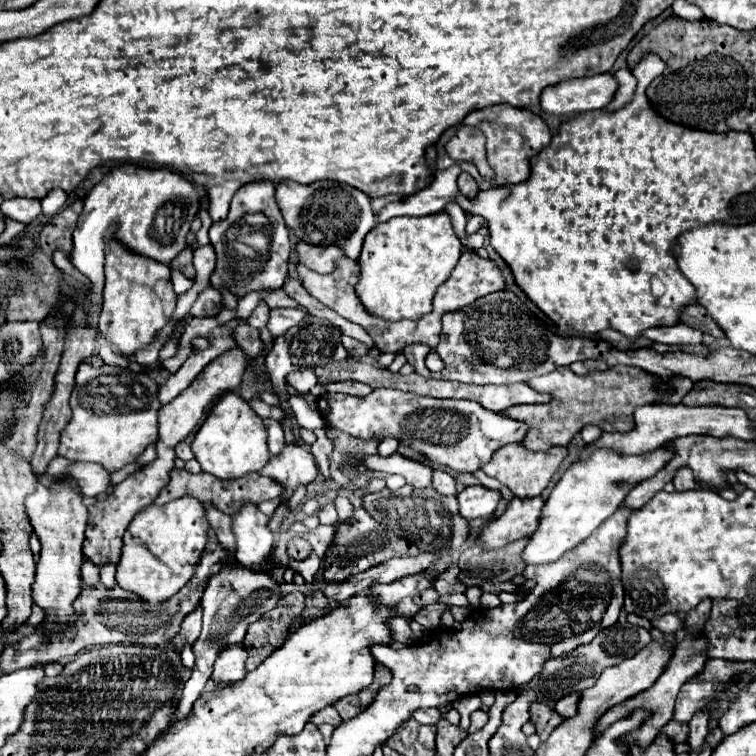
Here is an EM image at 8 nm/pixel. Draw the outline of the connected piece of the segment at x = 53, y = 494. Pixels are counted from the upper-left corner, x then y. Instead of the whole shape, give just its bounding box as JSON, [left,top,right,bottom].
[25,479,87,635]

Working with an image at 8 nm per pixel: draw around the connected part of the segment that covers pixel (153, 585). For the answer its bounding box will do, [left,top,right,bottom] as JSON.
[117,497,209,603]

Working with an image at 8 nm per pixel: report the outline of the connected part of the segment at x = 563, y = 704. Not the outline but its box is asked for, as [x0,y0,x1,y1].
[555,693,579,719]

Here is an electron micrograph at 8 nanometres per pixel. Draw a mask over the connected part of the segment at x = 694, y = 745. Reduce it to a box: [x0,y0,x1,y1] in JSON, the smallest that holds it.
[687,711,709,751]

